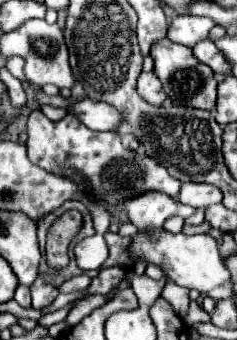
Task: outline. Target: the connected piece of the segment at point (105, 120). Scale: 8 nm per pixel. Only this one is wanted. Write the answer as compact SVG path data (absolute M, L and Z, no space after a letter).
M84 98L82 102L68 108L78 116L80 122L84 122L92 130L118 130L124 124L124 118L118 110L104 102L94 102L90 98Z

